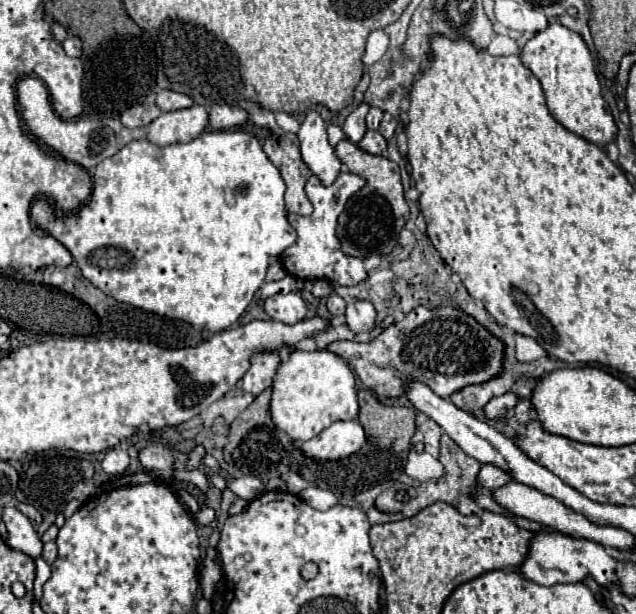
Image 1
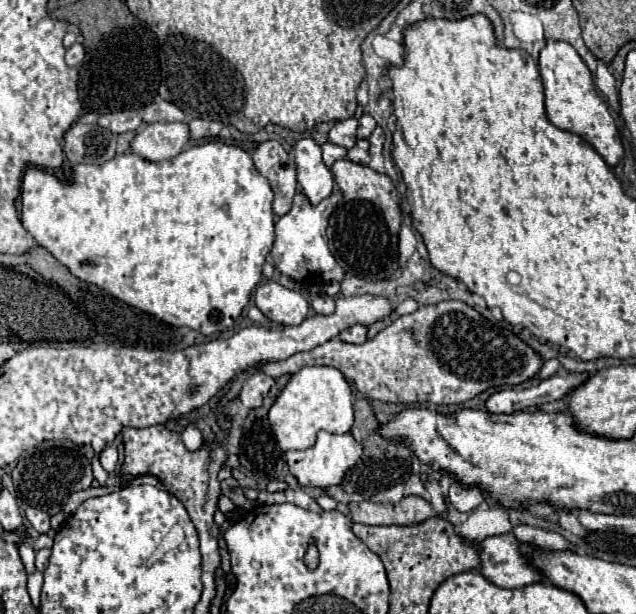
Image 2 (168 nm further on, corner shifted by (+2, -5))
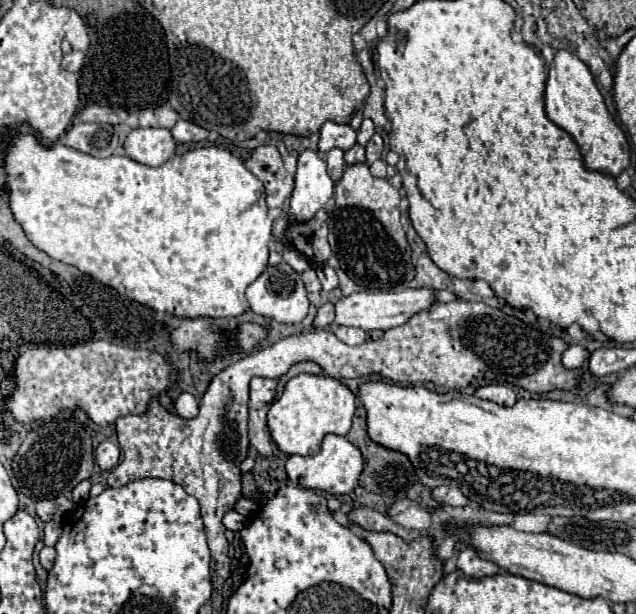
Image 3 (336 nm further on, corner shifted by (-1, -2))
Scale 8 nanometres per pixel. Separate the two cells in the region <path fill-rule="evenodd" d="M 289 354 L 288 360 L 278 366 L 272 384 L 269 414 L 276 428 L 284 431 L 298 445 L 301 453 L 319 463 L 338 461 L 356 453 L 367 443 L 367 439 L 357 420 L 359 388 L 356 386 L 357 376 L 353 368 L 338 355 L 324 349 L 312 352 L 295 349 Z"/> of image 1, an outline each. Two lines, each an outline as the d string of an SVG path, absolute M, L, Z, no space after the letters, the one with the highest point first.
M295 349L289 354L288 360L278 366L272 384L269 414L276 428L299 445L336 421L358 418L357 376L344 359L324 349L312 352Z
M357 419L336 421L308 441L298 445L306 457L319 463L338 461L356 453L367 443Z

